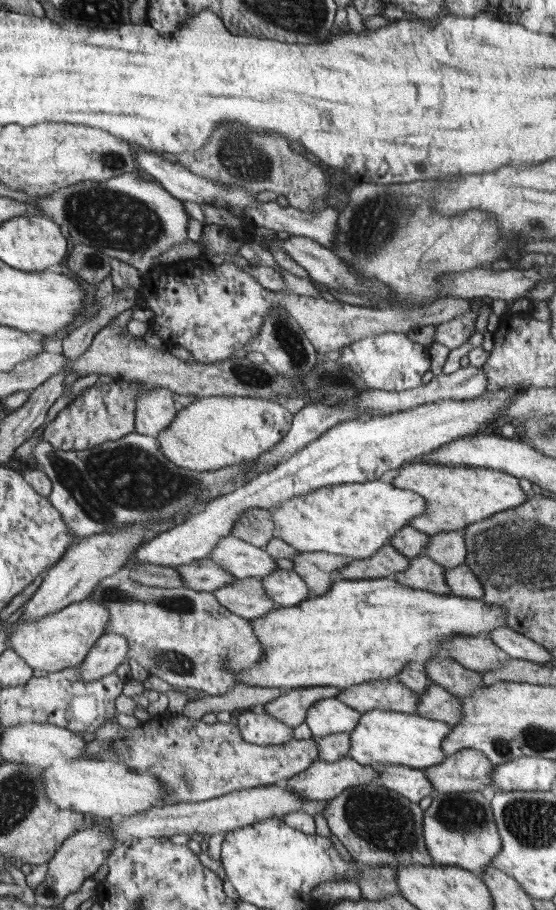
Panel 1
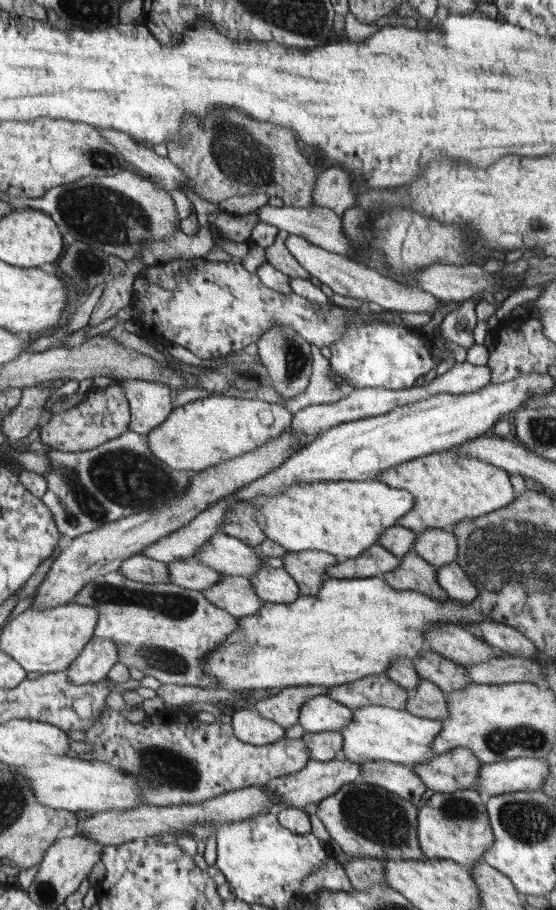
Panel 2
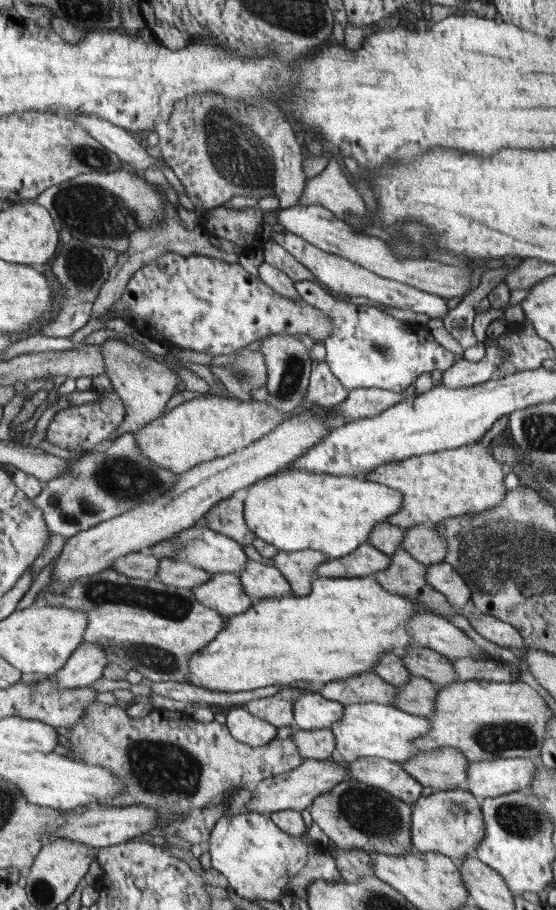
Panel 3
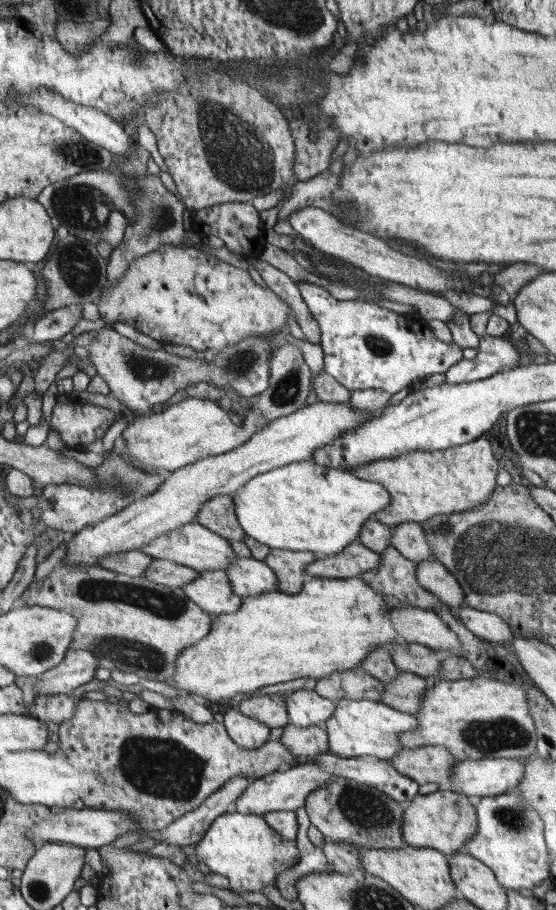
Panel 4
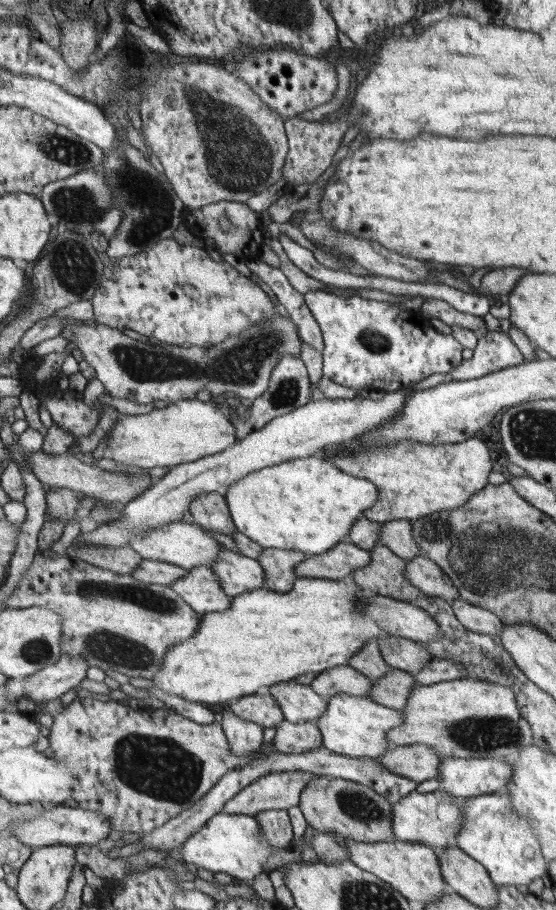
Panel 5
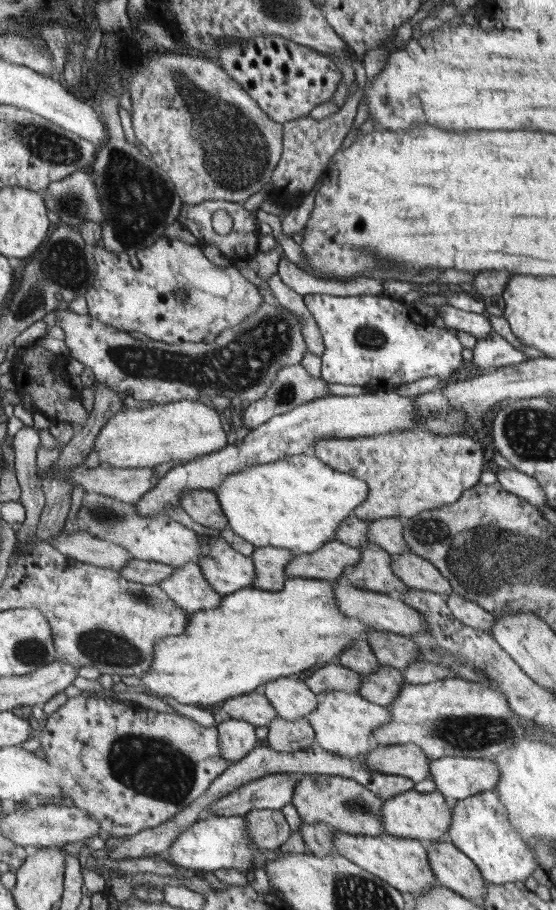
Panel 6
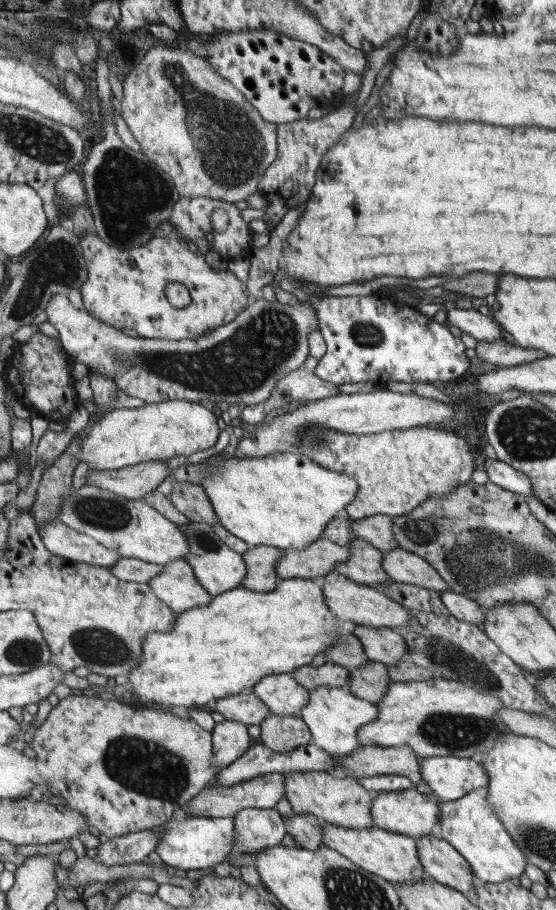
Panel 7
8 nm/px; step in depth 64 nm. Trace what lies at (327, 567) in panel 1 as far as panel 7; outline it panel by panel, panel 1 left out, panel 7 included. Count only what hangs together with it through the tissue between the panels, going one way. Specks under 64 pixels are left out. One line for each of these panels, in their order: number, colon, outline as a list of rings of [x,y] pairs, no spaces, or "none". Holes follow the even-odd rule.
2: [[[315,550],[287,552],[281,560],[283,560],[283,570],[287,570],[297,580],[299,596],[315,596],[321,584],[329,578],[327,568],[339,562],[337,556]]]
3: [[[303,550],[303,552],[279,552],[271,558],[273,566],[283,572],[289,580],[291,596],[307,596],[311,592],[311,584],[315,580],[315,568],[329,558],[317,550]]]
4: [[[271,550],[265,556],[265,564],[277,574],[277,592],[295,596],[303,590],[307,582],[305,568],[317,560],[315,552],[289,552],[289,550]]]
5: [[[265,548],[259,554],[259,564],[265,568],[265,584],[263,590],[271,590],[277,594],[291,592],[293,584],[297,582],[295,568],[299,562],[307,560],[307,554],[295,550],[281,550],[281,548]]]
6: [[[255,548],[249,558],[257,568],[257,578],[251,588],[263,592],[281,592],[283,582],[289,580],[287,572],[283,572],[283,566],[295,558],[295,552],[287,548]]]
7: [[[249,546],[243,554],[247,576],[239,588],[245,588],[249,592],[273,592],[279,584],[277,564],[281,560],[281,552],[283,550],[271,546]]]

